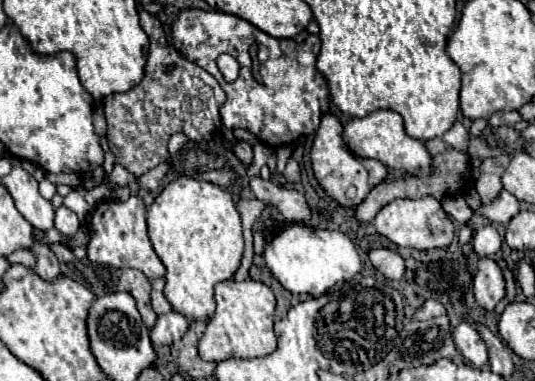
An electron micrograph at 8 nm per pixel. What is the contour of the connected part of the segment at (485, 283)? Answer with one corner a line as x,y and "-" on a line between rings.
492,259
478,261
478,273
474,277
474,297
486,311
494,311
496,303
504,297
502,269

